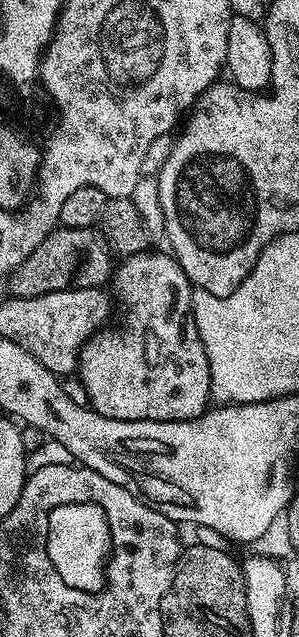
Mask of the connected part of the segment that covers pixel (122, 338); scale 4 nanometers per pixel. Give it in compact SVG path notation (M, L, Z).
M145 251L125 257L115 266L110 278L110 293L118 304L124 308L124 326L121 329L101 328L92 334L91 339L84 344L80 351L80 363L78 366L78 378L84 384L84 393L87 404L95 413L101 413L104 417L118 419L119 421L190 421L195 417L200 417L209 408L212 401L212 384L210 383L210 359L206 359L206 347L202 347L202 339L198 335L198 327L194 323L192 314L192 290L194 288L188 276L182 271L182 267L176 262L176 258L171 252L152 253Z

